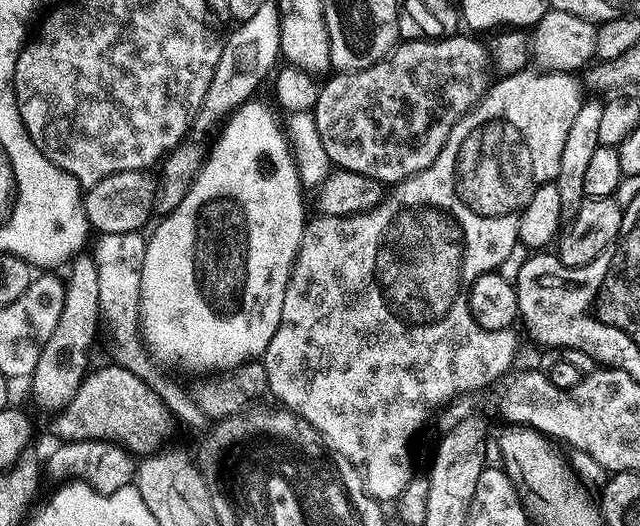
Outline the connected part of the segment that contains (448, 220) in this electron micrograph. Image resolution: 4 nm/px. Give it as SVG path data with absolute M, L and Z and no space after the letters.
M524 71L521 73L509 73L498 78L499 82L492 84L486 90L483 96L467 113L449 131L448 138L445 139L444 146L441 151L433 159L431 166L427 166L419 173L414 173L412 177L406 177L404 181L399 182L398 185L390 186L389 192L384 196L382 201L375 204L374 209L368 210L367 213L354 213L351 217L325 217L322 215L315 215L315 218L308 220L303 227L303 234L301 235L301 243L299 250L295 256L295 262L291 268L291 278L285 287L285 303L281 307L281 323L277 327L277 331L273 335L273 339L269 339L269 347L263 352L262 362L265 371L269 375L269 387L271 388L270 396L276 397L279 400L278 404L282 408L296 413L301 419L308 421L311 426L316 429L319 434L323 436L323 441L333 453L340 453L345 455L345 459L349 459L349 463L353 463L362 472L363 481L367 484L367 492L380 503L394 503L398 501L401 491L405 491L405 487L409 487L411 478L416 476L417 469L411 466L411 440L418 435L423 429L423 424L438 411L442 405L450 403L454 397L463 397L466 393L475 393L478 389L483 389L486 385L494 383L498 377L506 378L508 376L507 368L515 361L515 352L519 349L519 341L515 338L516 330L514 328L502 329L501 331L489 331L482 329L477 323L477 319L473 319L471 314L470 295L473 283L483 273L493 273L498 270L499 265L504 262L506 255L512 250L513 245L519 243L519 216L524 207L529 203L529 199L533 199L533 191L537 191L537 187L544 183L550 182L561 167L561 151L565 147L565 139L569 135L569 127L573 123L573 115L577 115L581 104L581 96L579 97L579 89L581 85L572 74L569 73L548 73L542 71Z

